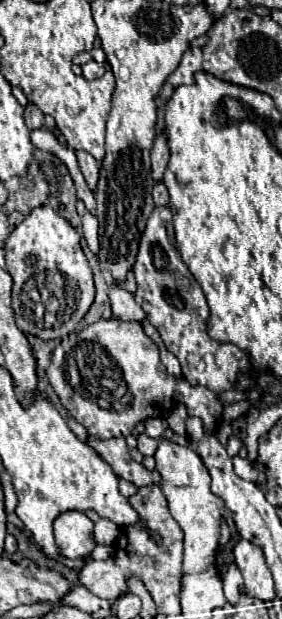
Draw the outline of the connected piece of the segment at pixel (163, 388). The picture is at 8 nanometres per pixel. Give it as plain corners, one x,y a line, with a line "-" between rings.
119,318
111,320
99,320
95,324
85,326
81,332
75,334
77,344
69,350
69,344
59,344
53,350
51,366
47,368
47,378
57,392
61,404
69,412
71,418
75,418
79,424
85,426
85,430
95,436
97,440
109,440
109,438
125,438
133,432
133,428
147,418
167,418
171,408
177,402
183,402
187,406
189,416
199,416
203,422
211,422
215,426
221,418
223,406
217,398
217,394
203,386
191,386
185,378
169,376
165,366
159,360
159,350
153,344
153,340
143,332
141,324
137,322
123,322

